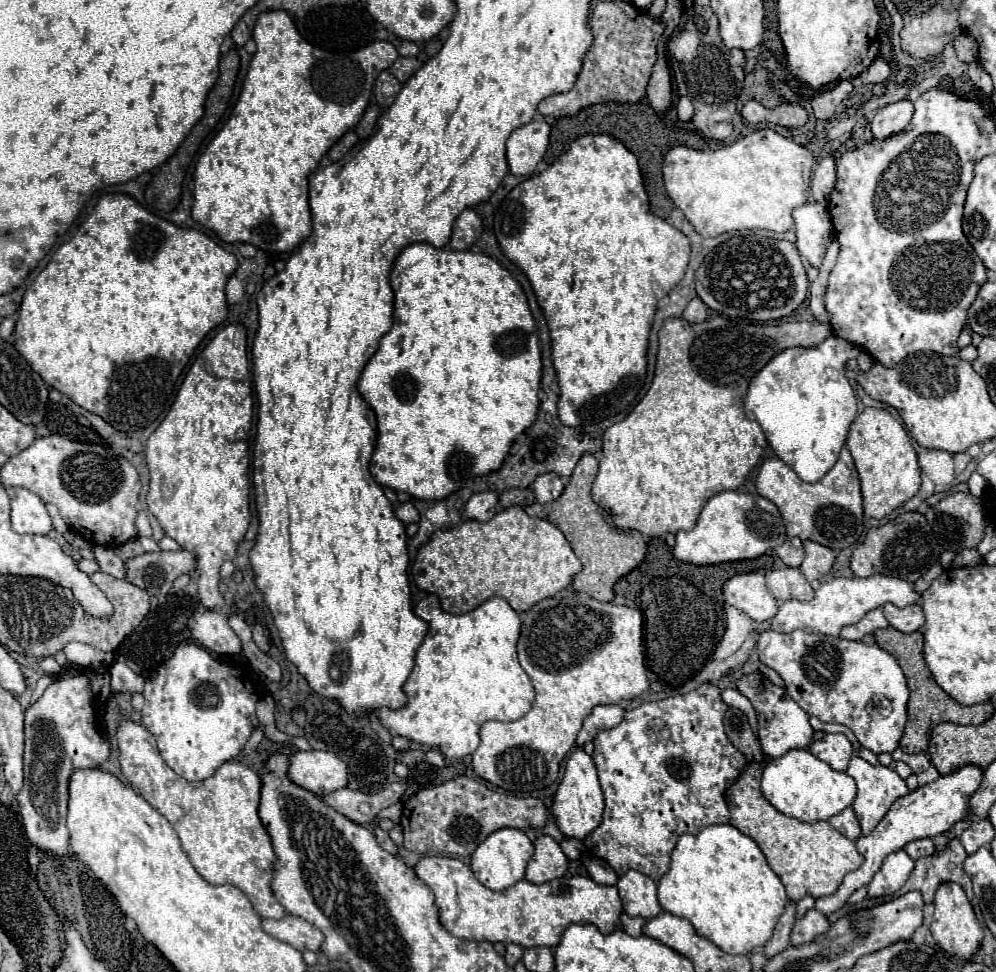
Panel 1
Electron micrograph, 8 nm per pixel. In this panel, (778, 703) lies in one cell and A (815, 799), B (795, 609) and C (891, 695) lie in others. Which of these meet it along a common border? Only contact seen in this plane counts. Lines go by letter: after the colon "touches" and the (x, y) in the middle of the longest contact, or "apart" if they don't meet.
A: touches (788, 751)
B: apart
C: touches (795, 702)

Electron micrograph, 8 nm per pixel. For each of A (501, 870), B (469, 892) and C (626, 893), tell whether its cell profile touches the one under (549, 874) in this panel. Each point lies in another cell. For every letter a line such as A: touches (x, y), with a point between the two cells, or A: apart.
A: touches (529, 860)
B: touches (544, 881)
C: apart

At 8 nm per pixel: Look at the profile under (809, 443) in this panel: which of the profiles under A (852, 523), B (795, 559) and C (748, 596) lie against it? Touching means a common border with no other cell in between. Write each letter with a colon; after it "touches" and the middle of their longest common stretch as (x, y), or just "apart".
A: touches (800, 477)
B: apart
C: apart

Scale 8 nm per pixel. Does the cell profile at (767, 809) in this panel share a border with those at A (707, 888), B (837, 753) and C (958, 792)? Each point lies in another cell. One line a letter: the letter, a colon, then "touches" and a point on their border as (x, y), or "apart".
A: touches (763, 855)
B: apart
C: touches (846, 873)

